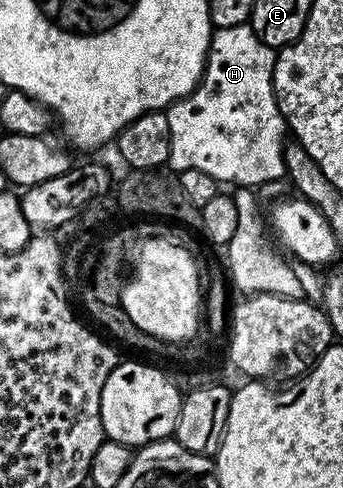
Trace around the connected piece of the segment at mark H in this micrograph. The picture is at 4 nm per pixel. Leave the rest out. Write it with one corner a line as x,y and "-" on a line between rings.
248,23
214,32
200,83
167,110
167,124
171,126
170,170
204,171
211,179
224,184
226,181
230,187
258,187
285,177
287,126
273,94
274,60
275,50
263,43

